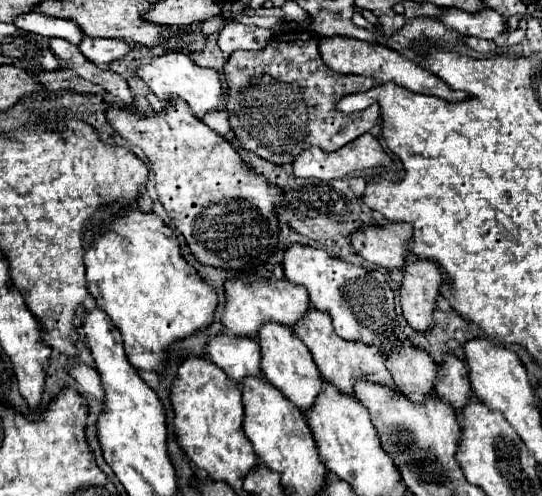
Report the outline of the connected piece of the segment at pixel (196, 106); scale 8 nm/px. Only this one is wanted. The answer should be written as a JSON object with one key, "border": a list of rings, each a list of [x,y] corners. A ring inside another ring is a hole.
{"border":[[[167,51],[161,57],[155,57],[151,63],[141,65],[137,75],[149,85],[149,89],[167,105],[173,97],[183,99],[197,117],[217,109],[219,105],[219,75],[215,69],[203,69],[195,61],[191,61],[181,51]]]}

